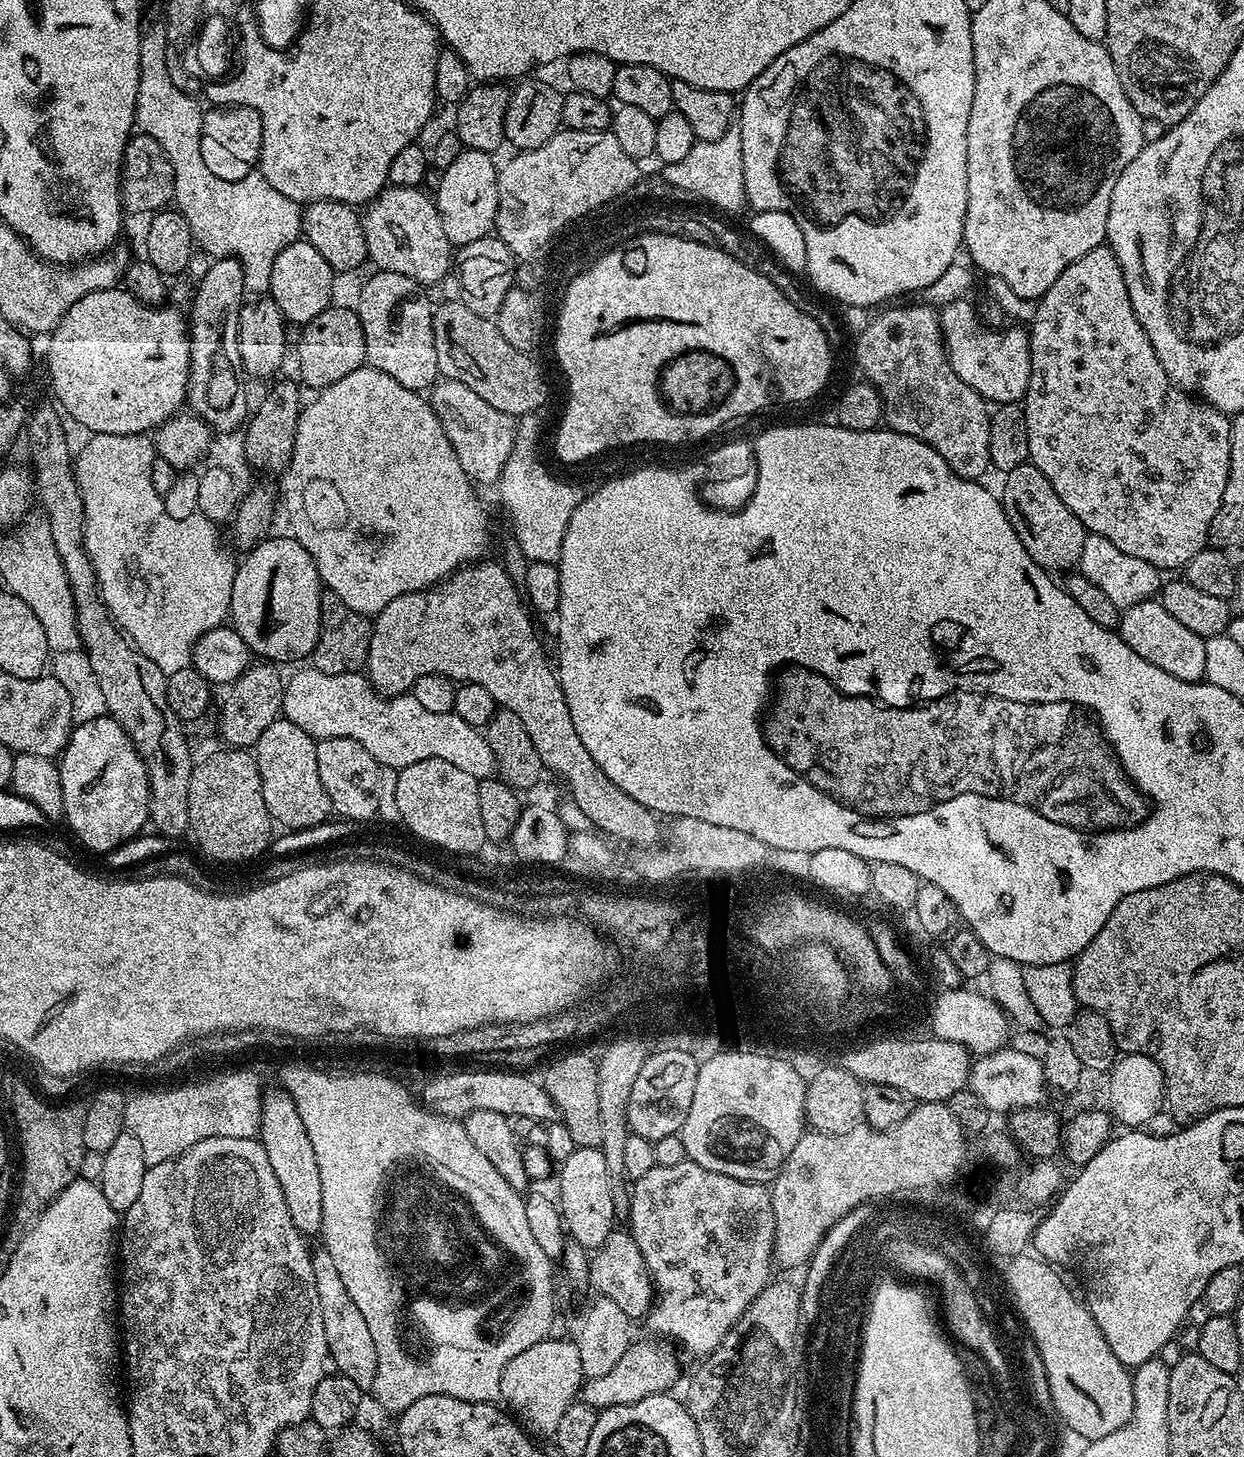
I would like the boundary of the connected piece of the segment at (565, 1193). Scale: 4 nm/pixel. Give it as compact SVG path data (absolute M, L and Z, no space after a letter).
M576 1147L570 1158L559 1161L558 1174L559 1170L558 1205L567 1233L587 1250L600 1248L617 1223L614 1201L610 1199L610 1173L606 1171L606 1158L598 1148Z

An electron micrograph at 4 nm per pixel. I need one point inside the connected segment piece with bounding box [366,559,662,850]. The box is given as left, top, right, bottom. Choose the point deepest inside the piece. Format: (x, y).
(472, 627)

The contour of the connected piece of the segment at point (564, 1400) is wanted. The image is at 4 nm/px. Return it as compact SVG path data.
M549 1338L522 1350L506 1364L502 1372L500 1397L529 1435L550 1438L555 1435L559 1419L579 1395L585 1378L575 1341Z

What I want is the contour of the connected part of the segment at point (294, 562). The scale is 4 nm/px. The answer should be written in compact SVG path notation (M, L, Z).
M272 534L259 541L245 556L248 557L237 563L234 574L230 609L231 627L235 628L242 642L246 642L248 651L259 657L261 661L275 662L280 666L285 666L284 664L290 663L291 660L307 661L316 649L320 633L320 593L322 591L320 575L310 554L298 541L293 540L291 535Z

